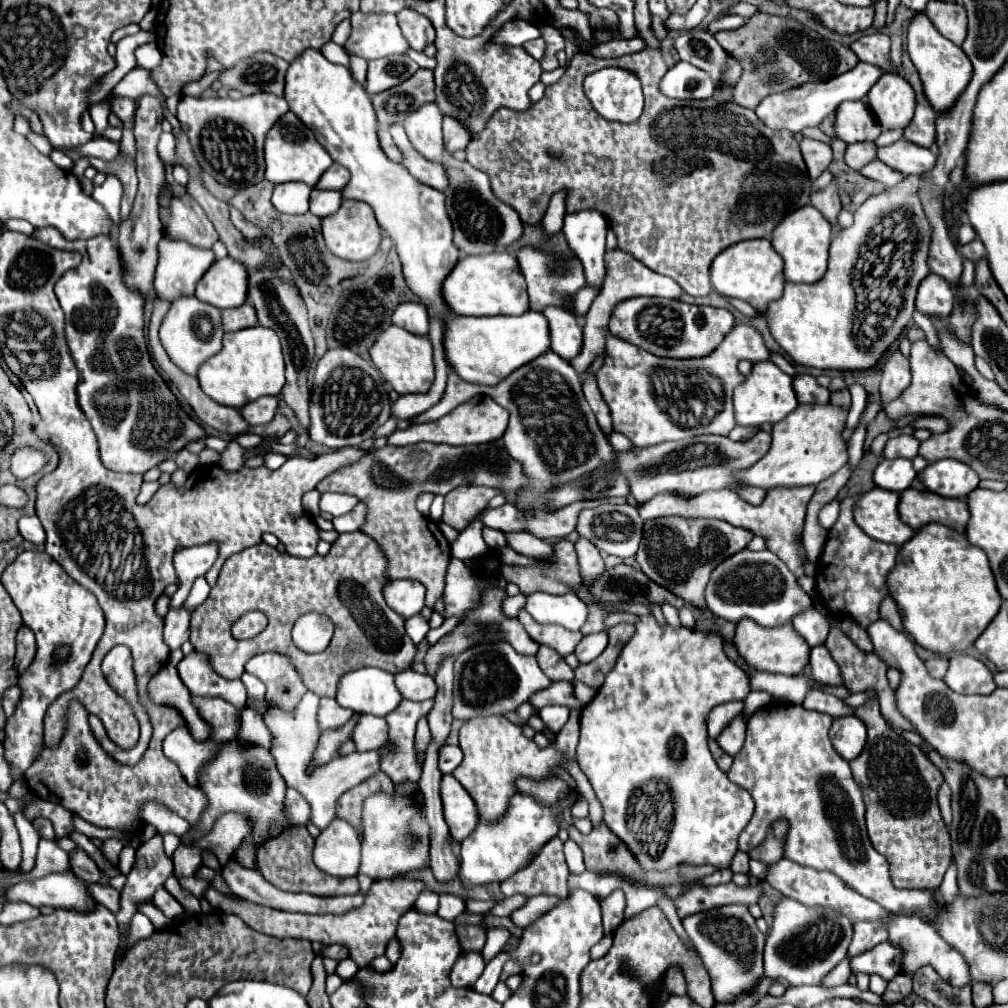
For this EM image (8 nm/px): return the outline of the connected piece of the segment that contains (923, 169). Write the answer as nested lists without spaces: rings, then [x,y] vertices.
[[[898,140],[890,146],[878,148],[878,160],[900,170],[902,174],[926,174],[936,164],[936,154],[930,148],[916,146],[908,140]]]

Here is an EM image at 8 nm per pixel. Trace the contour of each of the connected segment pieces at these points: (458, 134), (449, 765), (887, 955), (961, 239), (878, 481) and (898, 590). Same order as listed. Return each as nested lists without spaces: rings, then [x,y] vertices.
[[[444,116],[444,142],[450,152],[466,148],[470,140],[472,140],[472,134],[468,134],[468,128],[462,122],[456,122],[456,118]]]
[[[444,746],[442,750],[440,750],[440,770],[444,772],[444,774],[452,774],[454,772],[454,768],[456,766],[460,766],[460,762],[462,762],[462,758],[464,758],[464,754],[462,754],[462,750],[460,750],[460,746]]]
[[[890,942],[878,944],[876,948],[854,956],[850,960],[852,972],[866,972],[866,974],[878,974],[884,980],[892,980],[894,976],[902,974],[900,970],[900,946],[892,946]]]
[[[968,222],[960,224],[960,228],[958,228],[958,246],[970,244],[972,240],[976,240],[976,232],[974,232],[974,228],[972,228]]]
[[[908,458],[882,460],[874,470],[874,484],[892,492],[902,492],[910,488],[914,478],[916,478],[916,470],[912,468],[912,460]]]
[[[926,524],[900,548],[898,562],[892,574],[888,574],[888,590],[900,608],[904,630],[916,640],[916,644],[936,654],[950,654],[954,650],[964,652],[968,646],[972,646],[998,614],[1002,604],[986,552],[972,546],[964,534],[958,534],[944,524]]]

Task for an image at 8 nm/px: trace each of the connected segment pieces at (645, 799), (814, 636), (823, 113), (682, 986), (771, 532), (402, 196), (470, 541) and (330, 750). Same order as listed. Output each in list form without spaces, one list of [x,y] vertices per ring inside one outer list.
[[[652,614],[638,616],[634,628],[636,632],[622,646],[598,694],[582,710],[578,764],[604,806],[604,822],[632,850],[644,870],[670,870],[680,864],[730,868],[738,852],[738,836],[754,814],[754,802],[714,762],[708,750],[706,718],[718,704],[746,700],[748,676],[728,660],[716,634],[704,636],[684,626],[660,626]]]
[[[812,606],[812,610],[804,610],[804,614],[796,614],[792,624],[794,624],[796,632],[810,644],[810,648],[826,642],[830,624],[814,606]]]
[[[858,62],[856,68],[848,70],[848,74],[840,74],[840,78],[832,78],[828,82],[808,82],[808,86],[798,86],[780,94],[770,94],[768,98],[760,102],[760,106],[756,108],[756,114],[772,130],[786,128],[796,134],[806,126],[818,126],[830,112],[836,110],[836,106],[840,106],[840,102],[862,100],[880,76],[882,76],[882,70],[878,66]]]
[[[672,966],[664,977],[665,986],[670,994],[684,995],[687,993],[687,984],[679,966]]]
[[[778,486],[776,490],[766,490],[766,498],[762,500],[760,506],[746,506],[746,500],[742,500],[732,490],[710,490],[708,494],[700,494],[700,498],[676,498],[676,494],[658,494],[658,498],[652,498],[652,502],[638,504],[638,510],[644,520],[652,520],[668,514],[670,516],[676,514],[684,518],[706,516],[706,518],[720,518],[734,526],[748,528],[750,532],[764,536],[768,540],[768,550],[772,550],[798,578],[798,576],[804,576],[804,558],[806,558],[804,548],[798,544],[798,536],[802,534],[806,508],[812,494],[814,494],[814,486],[794,486],[794,488]]]
[[[304,50],[300,56],[294,58],[290,68],[286,70],[286,84],[284,84],[284,98],[290,104],[290,110],[316,134],[316,140],[322,142],[322,146],[328,150],[332,160],[336,164],[342,164],[350,170],[352,178],[348,186],[342,190],[344,198],[352,200],[362,200],[372,206],[378,224],[388,232],[388,236],[394,240],[394,246],[398,250],[402,268],[404,268],[404,278],[410,290],[424,302],[428,308],[430,316],[436,316],[446,322],[444,316],[448,314],[448,306],[444,302],[444,296],[440,294],[440,286],[444,278],[452,272],[452,266],[460,260],[460,250],[452,242],[452,222],[446,214],[444,206],[444,194],[440,190],[434,190],[426,184],[420,184],[416,178],[408,174],[408,170],[402,164],[396,164],[388,160],[380,148],[378,134],[376,134],[376,114],[372,108],[372,100],[366,94],[364,86],[360,86],[350,70],[340,64],[328,62],[318,50]]]
[[[474,520],[464,532],[460,532],[458,540],[452,544],[452,556],[466,560],[466,558],[482,558],[490,548],[486,546],[482,538],[482,528],[484,524],[480,520]]]
[[[356,714],[352,716],[352,720],[342,726],[340,730],[326,730],[322,736],[320,736],[320,742],[318,742],[318,748],[306,768],[306,774],[312,774],[318,766],[322,764],[328,764],[332,758],[338,756],[338,746],[346,740],[350,740],[350,734],[352,734],[352,728],[356,724]]]

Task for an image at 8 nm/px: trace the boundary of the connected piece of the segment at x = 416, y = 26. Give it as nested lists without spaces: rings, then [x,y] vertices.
[[[404,8],[396,12],[396,18],[404,38],[408,40],[410,48],[414,48],[416,52],[424,52],[424,48],[434,42],[434,26],[426,16],[410,8]]]

